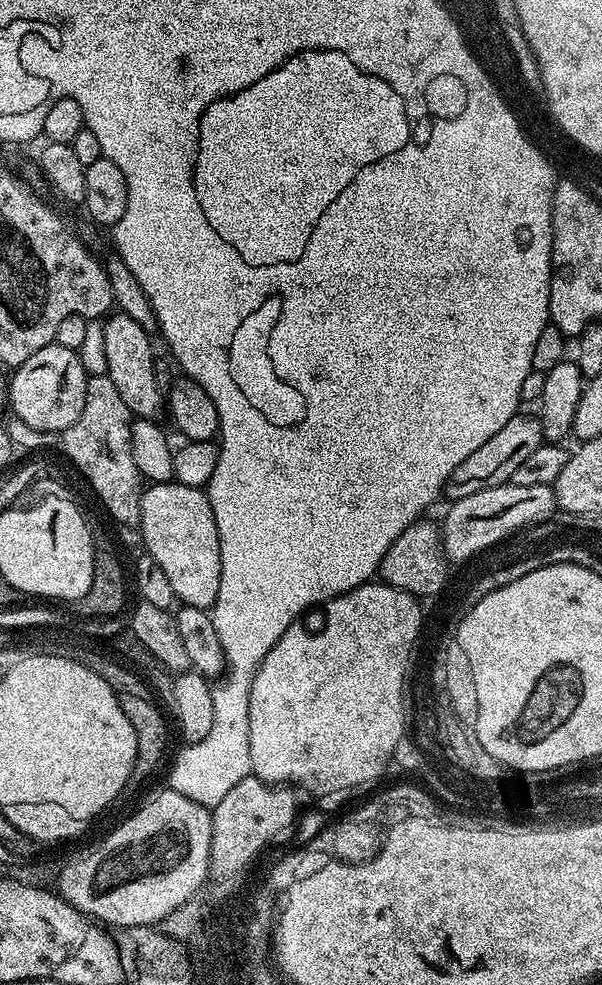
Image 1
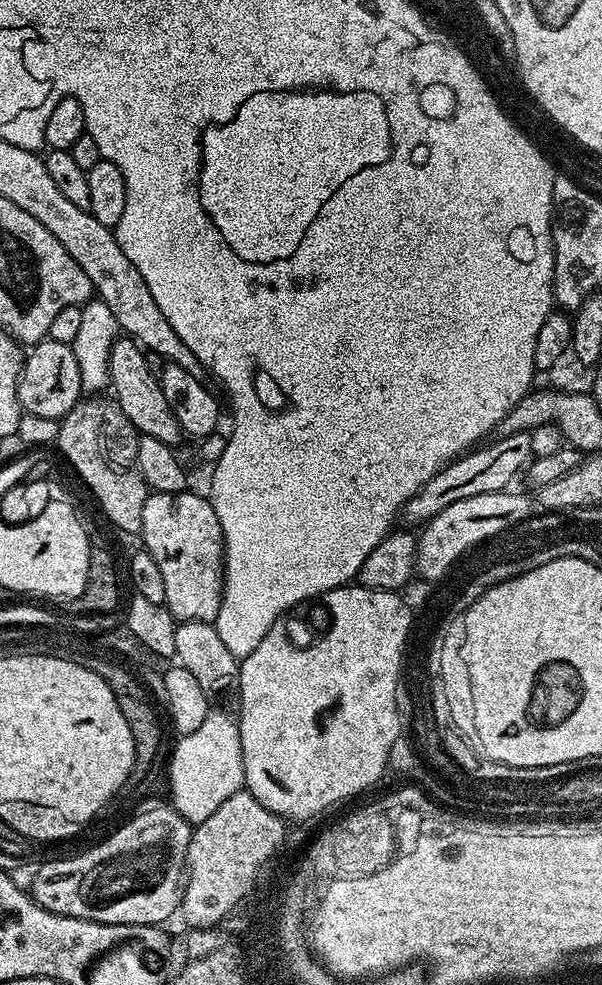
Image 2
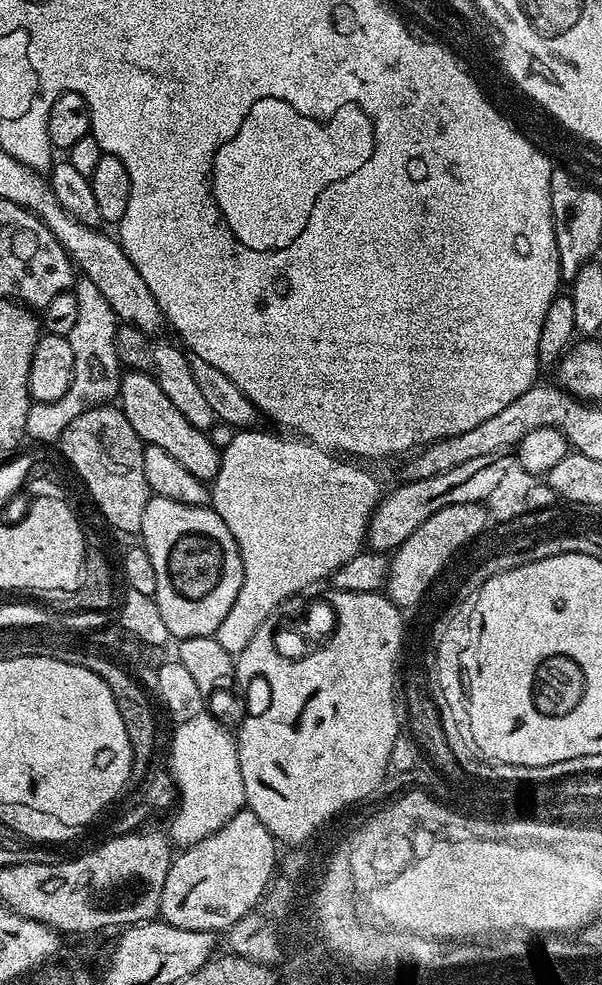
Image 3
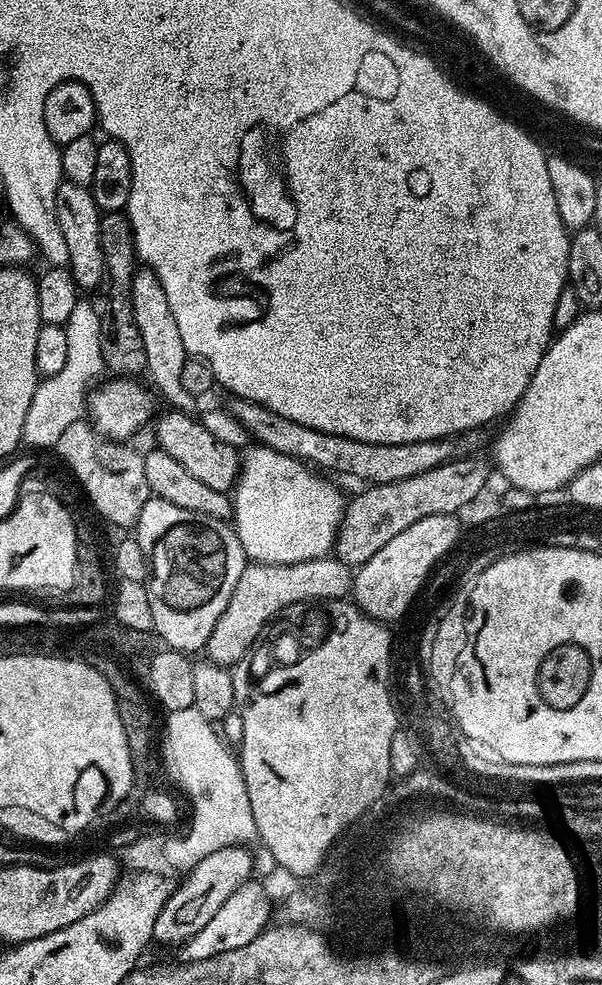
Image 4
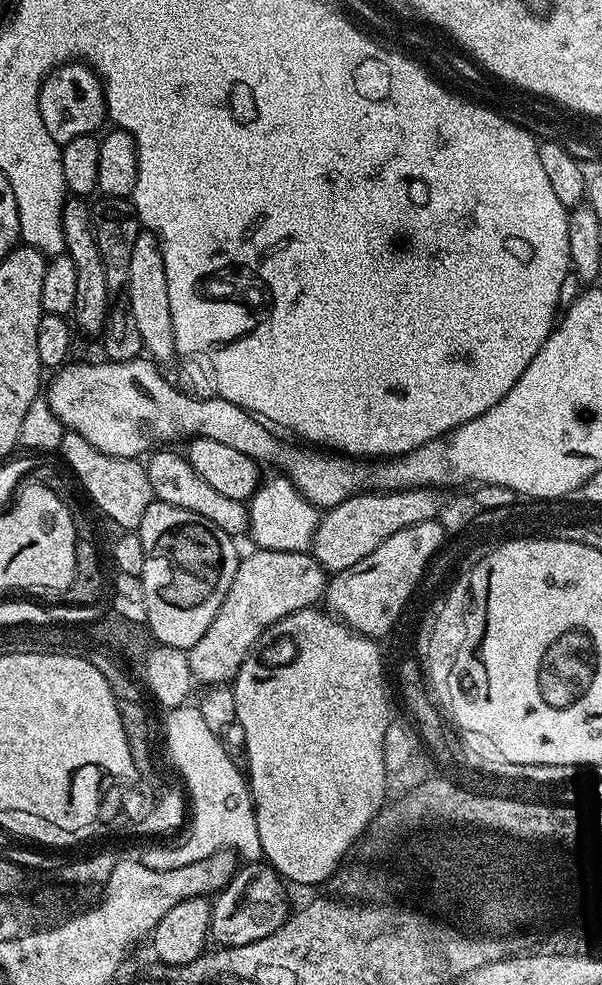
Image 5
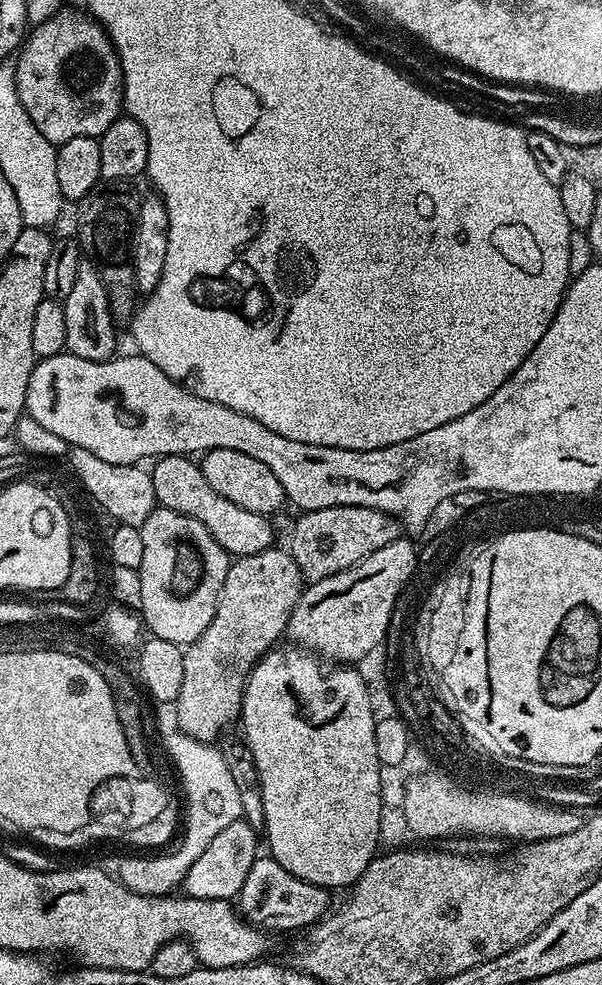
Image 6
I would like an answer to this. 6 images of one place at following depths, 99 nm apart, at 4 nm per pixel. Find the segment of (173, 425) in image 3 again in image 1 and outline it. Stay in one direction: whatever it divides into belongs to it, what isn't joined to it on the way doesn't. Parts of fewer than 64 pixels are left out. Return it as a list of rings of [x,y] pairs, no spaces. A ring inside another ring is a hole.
[[[117,311],[115,315],[109,315],[103,321],[108,367],[106,375],[114,382],[114,386],[118,386],[118,394],[122,394],[122,402],[126,402],[133,417],[156,420],[159,412],[165,411],[166,396],[160,392],[155,378],[154,351],[152,352],[152,340],[148,337],[151,336],[149,329],[141,326],[125,312]]]

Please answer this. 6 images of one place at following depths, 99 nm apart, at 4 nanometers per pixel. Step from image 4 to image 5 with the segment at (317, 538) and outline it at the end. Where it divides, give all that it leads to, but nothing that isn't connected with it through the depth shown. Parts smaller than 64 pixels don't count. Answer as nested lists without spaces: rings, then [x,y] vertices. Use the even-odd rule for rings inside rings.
[[[276,474],[273,480],[265,479],[252,495],[248,518],[250,537],[256,548],[269,548],[283,552],[308,552],[316,527],[320,524],[321,513],[294,485],[288,477]]]

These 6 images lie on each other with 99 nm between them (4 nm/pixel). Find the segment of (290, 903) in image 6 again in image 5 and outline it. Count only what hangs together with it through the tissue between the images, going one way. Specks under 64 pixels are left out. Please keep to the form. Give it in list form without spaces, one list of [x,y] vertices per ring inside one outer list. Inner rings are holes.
[[[261,862],[248,864],[245,868],[243,865],[232,877],[227,888],[221,888],[211,901],[211,939],[217,940],[220,948],[233,948],[258,942],[258,938],[266,938],[266,934],[274,934],[274,930],[281,928],[290,915],[288,896],[284,893],[284,887],[285,881],[271,864]]]

